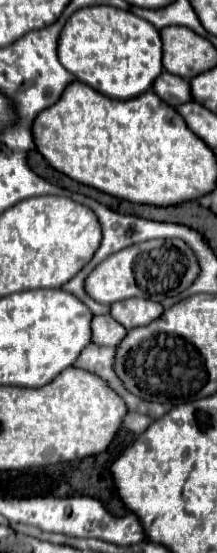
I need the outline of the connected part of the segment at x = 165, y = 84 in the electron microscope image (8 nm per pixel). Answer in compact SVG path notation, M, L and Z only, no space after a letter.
M168 71L162 73L162 77L158 77L158 81L154 81L156 85L152 87L168 105L176 107L176 105L184 105L188 101L192 101L192 93L190 93L190 85L186 79L176 77Z

